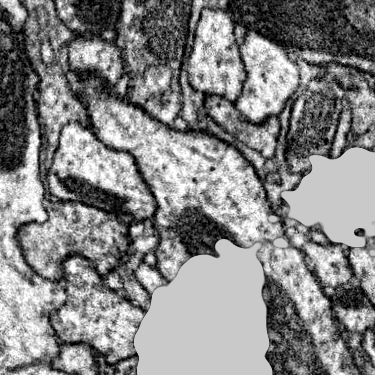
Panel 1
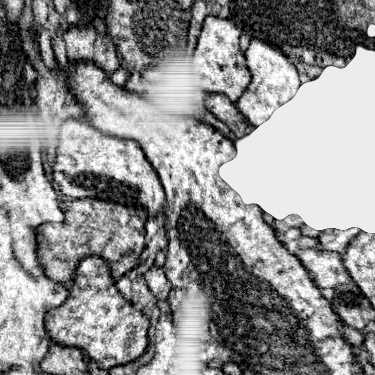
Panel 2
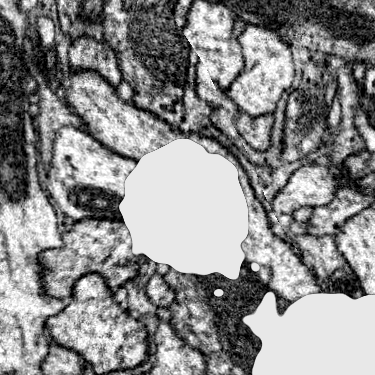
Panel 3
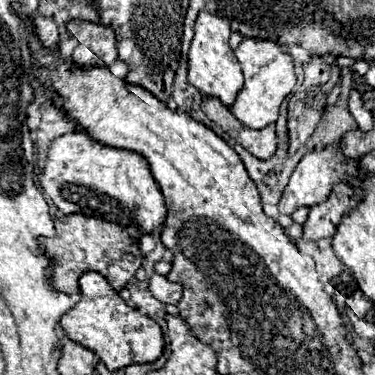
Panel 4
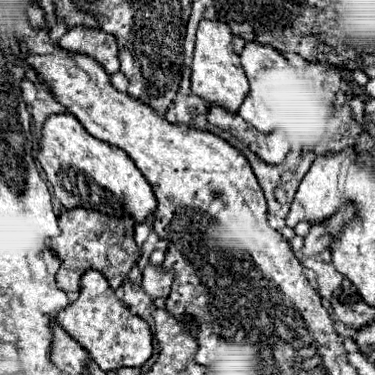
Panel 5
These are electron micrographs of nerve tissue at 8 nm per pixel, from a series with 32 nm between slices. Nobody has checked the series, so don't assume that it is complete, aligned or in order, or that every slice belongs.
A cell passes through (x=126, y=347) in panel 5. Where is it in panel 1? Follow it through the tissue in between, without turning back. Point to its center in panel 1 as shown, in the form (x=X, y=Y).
(x=95, y=316)

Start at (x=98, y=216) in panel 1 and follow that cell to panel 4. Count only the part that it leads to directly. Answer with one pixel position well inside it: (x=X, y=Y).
(x=88, y=243)

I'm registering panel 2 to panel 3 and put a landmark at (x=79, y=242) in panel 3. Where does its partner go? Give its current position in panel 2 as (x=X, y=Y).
(x=79, y=221)

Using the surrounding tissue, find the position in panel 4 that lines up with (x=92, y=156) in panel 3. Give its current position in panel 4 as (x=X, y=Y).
(x=88, y=154)

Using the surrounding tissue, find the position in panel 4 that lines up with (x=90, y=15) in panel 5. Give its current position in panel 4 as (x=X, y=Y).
(x=85, y=8)

